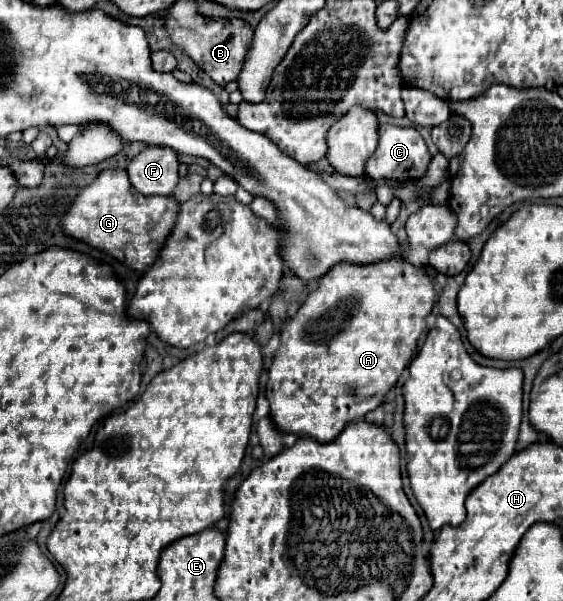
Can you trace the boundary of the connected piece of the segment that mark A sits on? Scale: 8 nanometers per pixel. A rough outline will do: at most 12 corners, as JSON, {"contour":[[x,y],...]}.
{"contour":[[339,262],[281,330],[281,432],[331,442],[411,362],[439,298]]}

